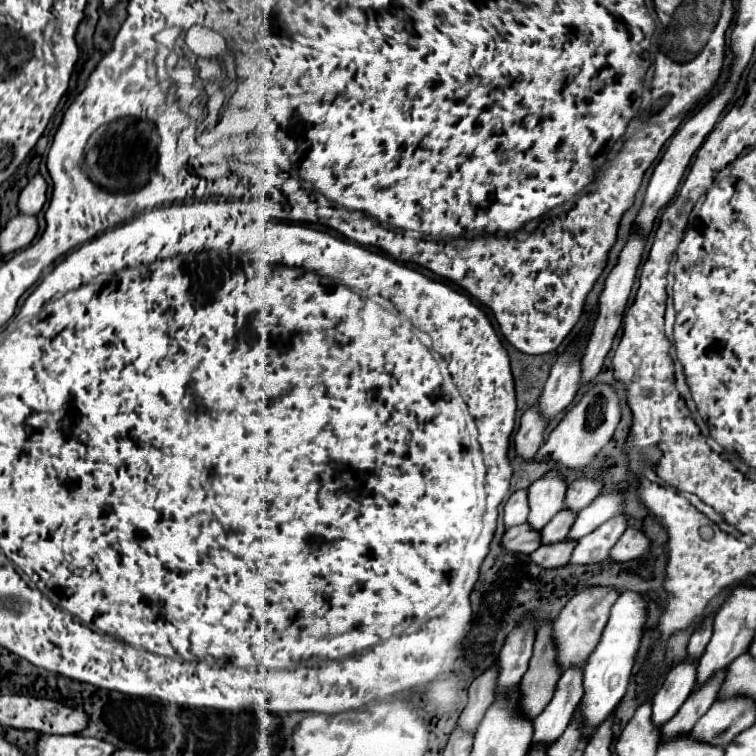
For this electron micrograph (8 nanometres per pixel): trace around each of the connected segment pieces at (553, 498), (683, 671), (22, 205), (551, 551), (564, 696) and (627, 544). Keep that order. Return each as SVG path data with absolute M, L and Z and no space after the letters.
M557 468L549 470L545 476L535 480L529 486L531 512L527 522L535 530L541 530L559 510L565 508L565 494L567 494L567 484Z
M685 658L667 674L661 690L653 696L653 724L663 726L681 708L697 682L699 660Z
M37 172L37 174L27 182L27 186L21 190L21 194L19 194L19 202L17 202L19 210L21 210L21 212L27 212L27 214L37 214L37 212L43 208L45 200L47 200L45 192L47 192L47 182L45 182L45 178Z
M561 540L555 544L543 544L533 554L531 560L543 568L557 568L561 564L567 564L571 560L573 548L577 546L575 540Z
M567 668L547 708L535 718L533 744L553 744L565 730L579 700L583 698L583 668Z
M627 528L625 534L619 538L619 542L611 548L611 558L615 562L627 562L633 558L643 556L651 546L651 540L645 536L645 532Z

